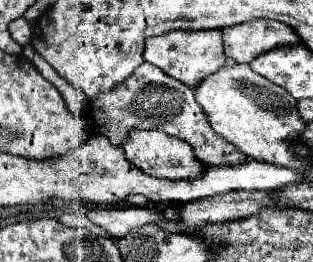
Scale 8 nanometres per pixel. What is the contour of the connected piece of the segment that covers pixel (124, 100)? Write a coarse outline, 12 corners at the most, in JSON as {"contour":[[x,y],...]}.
{"contour":[[147,62],[87,100],[89,136],[131,130],[189,142],[201,164],[245,162],[193,90]]}

